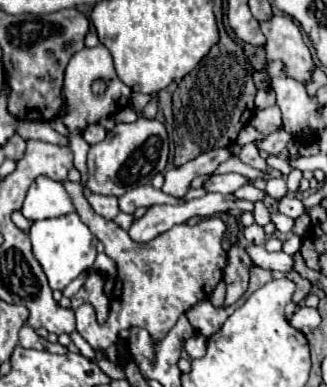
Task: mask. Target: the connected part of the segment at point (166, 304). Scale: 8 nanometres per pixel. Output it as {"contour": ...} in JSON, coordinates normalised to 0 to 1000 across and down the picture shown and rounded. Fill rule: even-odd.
{"contour":[[[199,470],[199,486],[223,512],[229,543],[248,568],[315,625],[321,656],[358,682],[358,718],[327,832],[315,842],[297,832],[291,804],[275,786],[260,783],[229,804],[235,858],[272,884],[272,894],[297,915],[321,920],[321,904],[358,884],[364,858],[407,842],[443,848],[474,884],[498,879],[511,868],[511,853],[535,842],[541,822],[602,780],[639,770],[670,724],[682,718],[694,651],[676,641],[676,620],[694,584],[670,558],[621,563],[596,584],[529,584],[462,625],[425,630],[407,625],[394,605],[346,568],[321,568],[315,558],[278,543],[248,475]]]}

